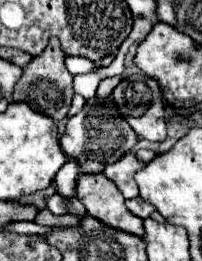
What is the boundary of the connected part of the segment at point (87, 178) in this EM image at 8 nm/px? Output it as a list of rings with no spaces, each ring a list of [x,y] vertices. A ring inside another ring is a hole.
[[[83,173],[77,177],[77,199],[85,205],[87,213],[93,215],[99,221],[105,221],[109,227],[119,227],[121,231],[127,233],[135,233],[135,235],[143,235],[143,219],[135,217],[127,207],[125,207],[125,199],[119,193],[119,189],[115,187],[113,181],[109,181],[103,173]]]

